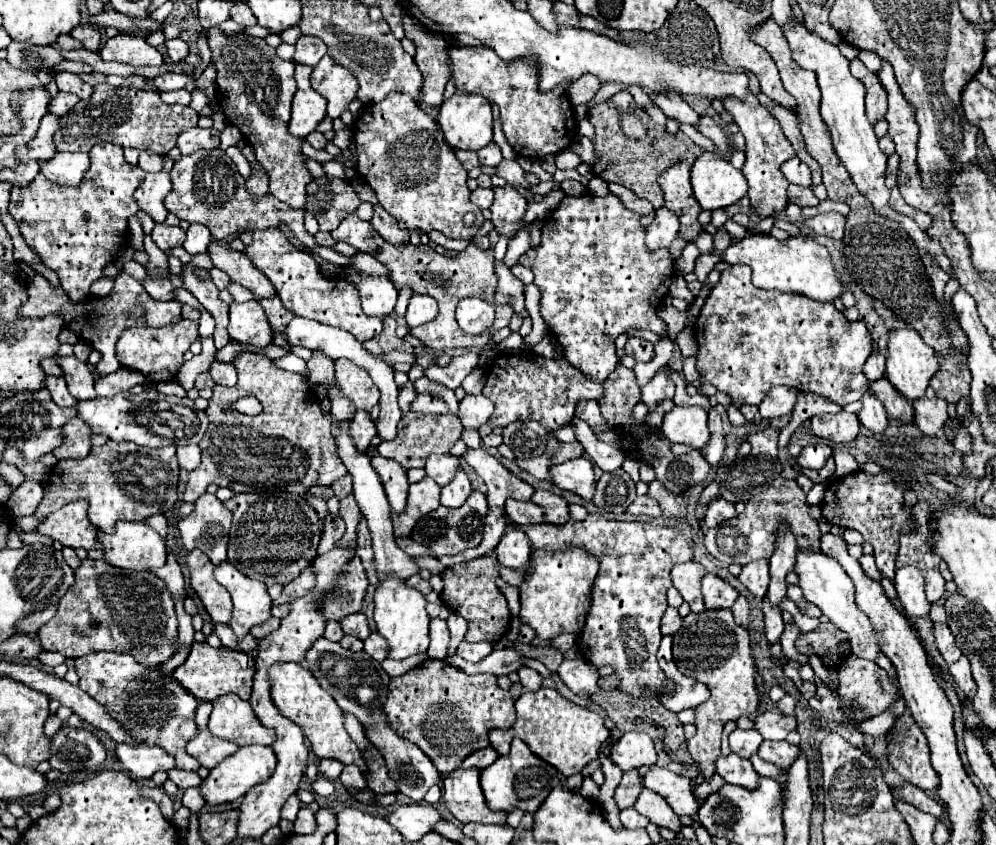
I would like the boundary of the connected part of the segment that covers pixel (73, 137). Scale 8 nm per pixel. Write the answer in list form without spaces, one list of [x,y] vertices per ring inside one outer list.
[[[98,83],[94,93],[86,101],[78,101],[64,117],[60,117],[60,131],[54,133],[56,151],[84,151],[88,153],[96,143],[110,141],[120,147],[152,149],[158,155],[166,155],[174,145],[176,137],[198,123],[198,113],[192,107],[164,105],[160,93],[144,91],[134,87],[112,87]]]

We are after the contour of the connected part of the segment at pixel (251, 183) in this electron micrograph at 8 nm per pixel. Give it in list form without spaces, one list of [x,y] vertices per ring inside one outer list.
[[[252,171],[252,177],[246,181],[246,189],[252,195],[252,199],[258,201],[262,195],[268,193],[268,175],[260,175]]]

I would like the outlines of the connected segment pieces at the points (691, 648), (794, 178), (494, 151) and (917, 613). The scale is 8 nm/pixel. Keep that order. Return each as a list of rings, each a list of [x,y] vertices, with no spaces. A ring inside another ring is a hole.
[[[730,609],[690,613],[682,619],[680,631],[674,635],[674,661],[680,673],[704,683],[712,693],[704,705],[696,707],[698,731],[692,739],[688,739],[688,751],[708,779],[714,775],[714,765],[720,757],[720,735],[724,725],[740,717],[750,717],[758,709],[760,695],[754,683],[756,665],[752,659],[748,631],[734,623]]]
[[[792,157],[788,161],[784,161],[784,165],[780,167],[782,175],[790,181],[790,183],[796,183],[796,185],[804,185],[804,187],[810,187],[812,185],[812,177],[810,177],[810,169],[806,163],[802,163],[798,157]]]
[[[493,141],[477,151],[477,154],[482,166],[497,166],[503,159],[499,146]]]
[[[906,565],[896,571],[894,579],[896,591],[898,591],[898,601],[906,609],[906,617],[914,623],[914,619],[928,615],[930,603],[924,593],[924,577],[922,571],[916,565]]]

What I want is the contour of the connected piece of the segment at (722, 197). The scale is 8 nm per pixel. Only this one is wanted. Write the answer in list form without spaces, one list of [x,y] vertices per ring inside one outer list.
[[[704,151],[694,161],[690,179],[694,197],[706,211],[728,207],[740,201],[748,191],[742,171],[734,169],[728,161],[724,161],[724,157],[710,151]]]

